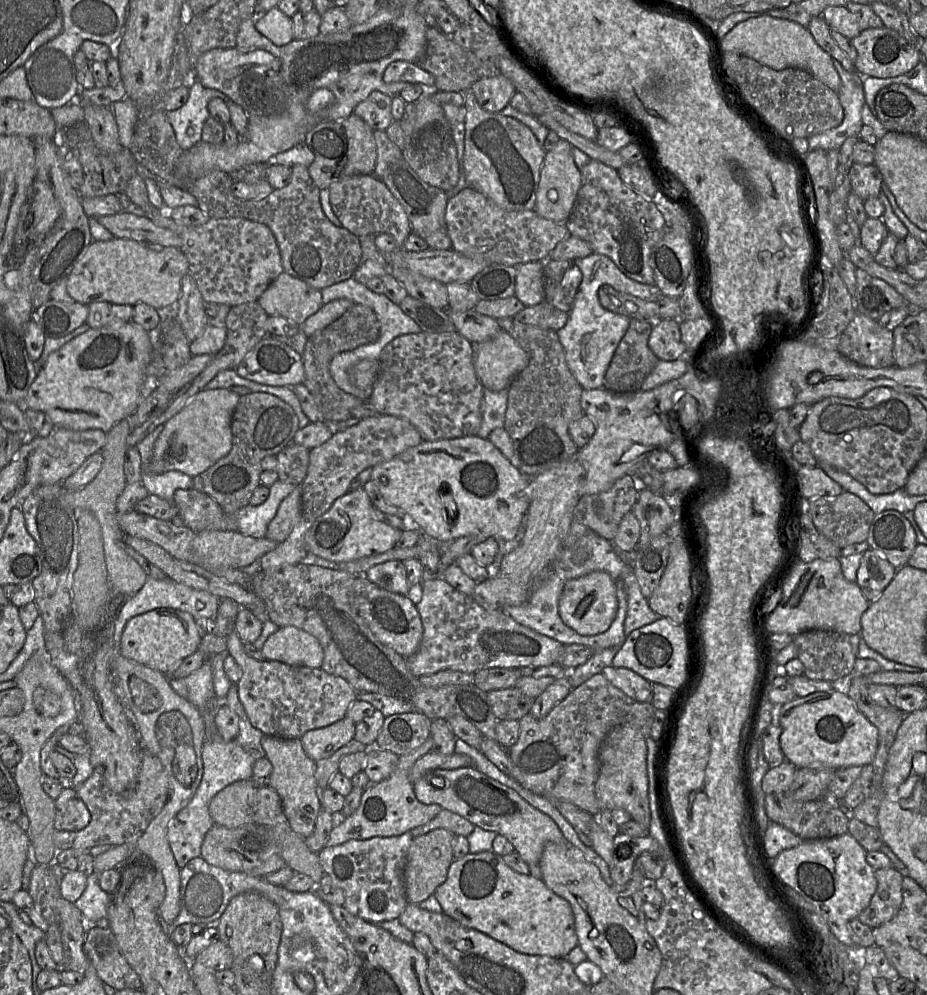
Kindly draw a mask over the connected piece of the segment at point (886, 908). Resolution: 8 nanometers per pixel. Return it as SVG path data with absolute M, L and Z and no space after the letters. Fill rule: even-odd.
M894 867L874 871L877 889L869 905L858 915L863 924L877 928L889 922L899 911L902 897L903 876Z

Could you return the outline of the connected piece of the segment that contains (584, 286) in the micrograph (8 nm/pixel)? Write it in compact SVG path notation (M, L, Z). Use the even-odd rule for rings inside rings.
M593 252L591 255L578 258L573 262L580 268L582 272L582 281L575 295L573 306L568 313L566 325L557 332L559 341L564 349L567 366L585 390L600 389L603 387L604 376L612 360L615 350L617 349L621 339L628 330L630 318L620 315L603 308L599 301L599 289L602 285L609 285L618 292L629 294L644 300L658 302L663 296L659 288L655 285L647 285L636 282L628 278L616 264L607 256Z

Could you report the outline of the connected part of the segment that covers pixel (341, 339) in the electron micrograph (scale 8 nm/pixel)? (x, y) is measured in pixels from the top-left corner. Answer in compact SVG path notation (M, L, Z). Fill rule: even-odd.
M355 304L338 319L308 338L302 354L305 371L303 383L313 396L324 422L337 423L349 420L352 418L351 411L364 402L344 392L336 385L329 371L331 360L341 352L351 351L359 346L374 343L379 338L379 335L380 324L375 312L367 306Z

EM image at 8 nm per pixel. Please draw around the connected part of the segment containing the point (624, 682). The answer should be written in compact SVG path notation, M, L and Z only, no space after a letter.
M607 666L601 674L616 688L635 701L651 703L652 683L628 668Z

